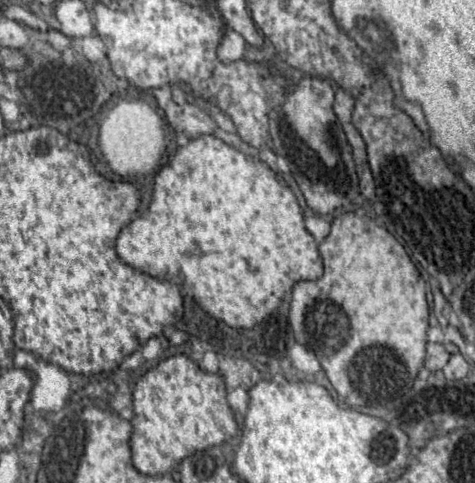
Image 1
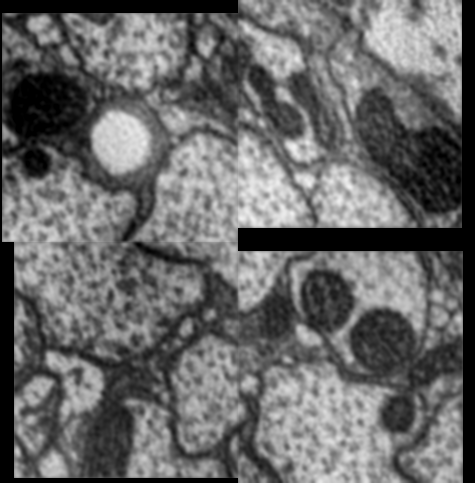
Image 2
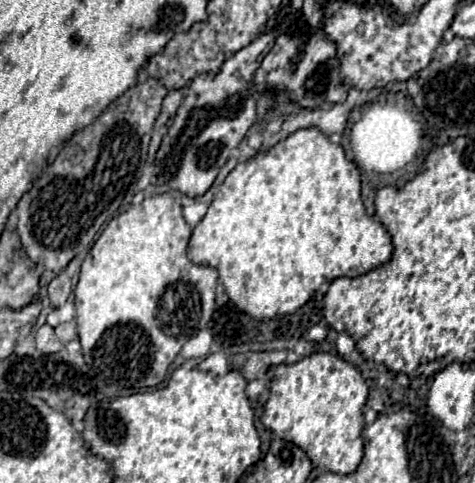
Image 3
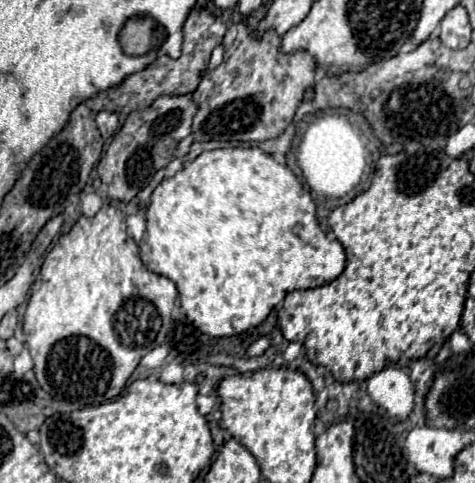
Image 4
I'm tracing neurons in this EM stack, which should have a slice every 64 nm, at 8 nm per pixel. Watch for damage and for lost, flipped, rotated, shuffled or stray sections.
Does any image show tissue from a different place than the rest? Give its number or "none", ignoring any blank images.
none

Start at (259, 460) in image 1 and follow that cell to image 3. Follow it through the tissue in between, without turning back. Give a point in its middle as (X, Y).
(175, 452)

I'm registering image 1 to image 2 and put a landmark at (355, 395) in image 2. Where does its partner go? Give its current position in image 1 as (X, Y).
(343, 423)

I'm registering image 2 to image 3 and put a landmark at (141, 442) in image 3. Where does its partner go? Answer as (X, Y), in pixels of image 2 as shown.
(370, 429)

